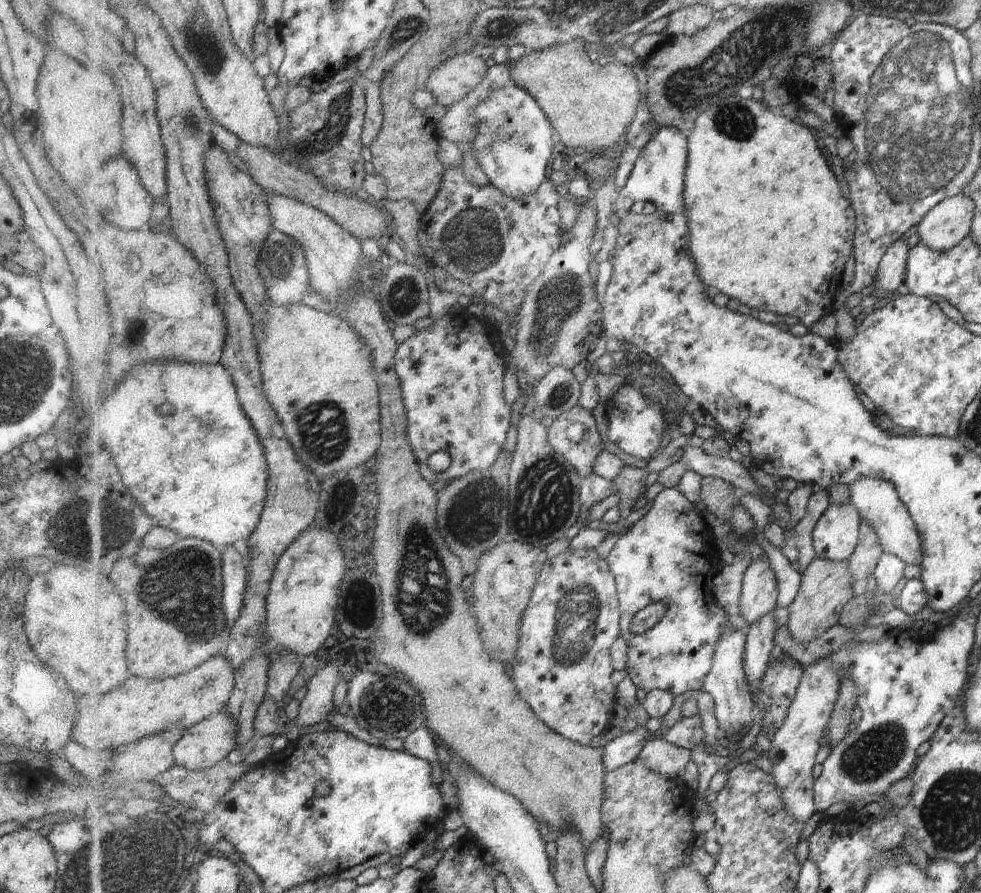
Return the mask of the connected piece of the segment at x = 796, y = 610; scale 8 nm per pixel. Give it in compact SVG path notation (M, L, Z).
M816 558L802 574L799 595L788 609L787 629L796 643L809 643L823 636L829 628L837 625L845 604L854 598L853 576L849 572L849 561L833 562L827 558Z

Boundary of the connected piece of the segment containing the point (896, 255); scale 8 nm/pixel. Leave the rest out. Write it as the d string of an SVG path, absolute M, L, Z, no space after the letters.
M899 238L889 244L888 249L881 258L879 274L875 286L878 287L879 295L895 294L895 291L902 290L902 277L905 271L905 258L908 248Z

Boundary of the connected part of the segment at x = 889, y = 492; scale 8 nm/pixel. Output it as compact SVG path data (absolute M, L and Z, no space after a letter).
M875 476L874 478L859 478L857 482L849 486L851 492L850 503L857 508L862 522L875 528L882 552L899 558L905 565L919 565L921 556L920 535L917 534L916 524L912 522L907 508L901 503L896 488L889 480Z

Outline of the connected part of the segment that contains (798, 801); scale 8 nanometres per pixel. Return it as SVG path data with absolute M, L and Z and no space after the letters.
M827 657L816 660L806 668L800 689L797 690L781 730L765 744L765 754L773 765L771 774L779 790L783 790L785 806L801 822L806 822L817 812L813 766L818 764L817 754L821 748L821 738L827 737L826 729L840 698L842 680L839 680L837 670Z

